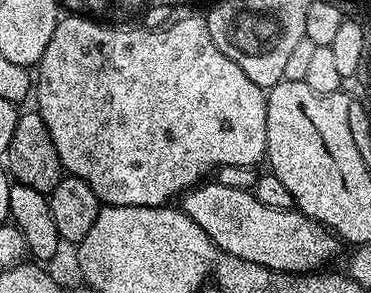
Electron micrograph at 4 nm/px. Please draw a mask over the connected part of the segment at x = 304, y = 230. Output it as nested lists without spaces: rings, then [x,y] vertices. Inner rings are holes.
[[[208,184],[192,186],[179,198],[178,205],[223,253],[246,259],[246,263],[258,263],[273,273],[308,275],[342,248],[340,238],[327,225],[319,225],[295,207],[266,207],[266,203],[258,203],[255,192]]]

